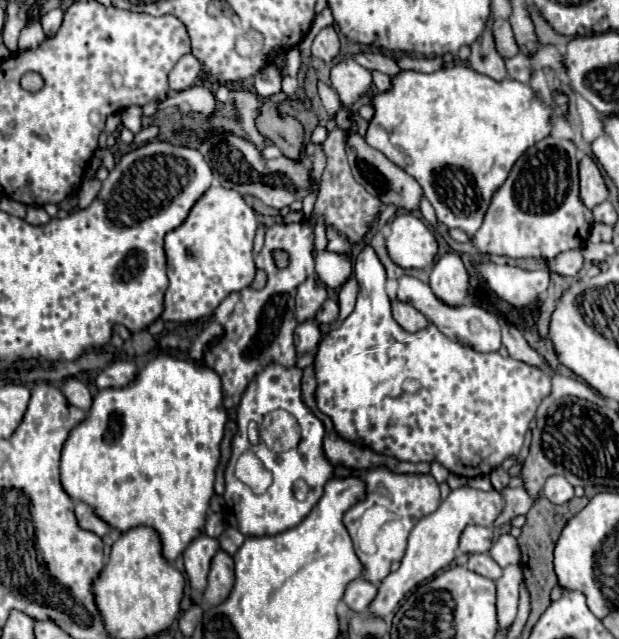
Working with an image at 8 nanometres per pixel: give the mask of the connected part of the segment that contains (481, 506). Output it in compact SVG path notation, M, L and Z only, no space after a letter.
M460 486L460 488L450 490L448 498L438 506L438 510L428 514L428 516L424 516L412 528L412 532L408 536L408 548L406 548L406 554L404 554L404 558L400 562L400 568L396 572L390 572L382 580L380 592L378 592L376 600L372 602L372 614L376 614L376 616L390 614L398 606L398 602L406 596L406 592L410 592L420 582L432 578L442 568L450 566L452 560L456 558L458 540L460 540L460 534L464 532L464 528L470 526L470 524L492 526L502 510L504 510L502 492L498 492L494 488L490 492L474 490L470 486Z

